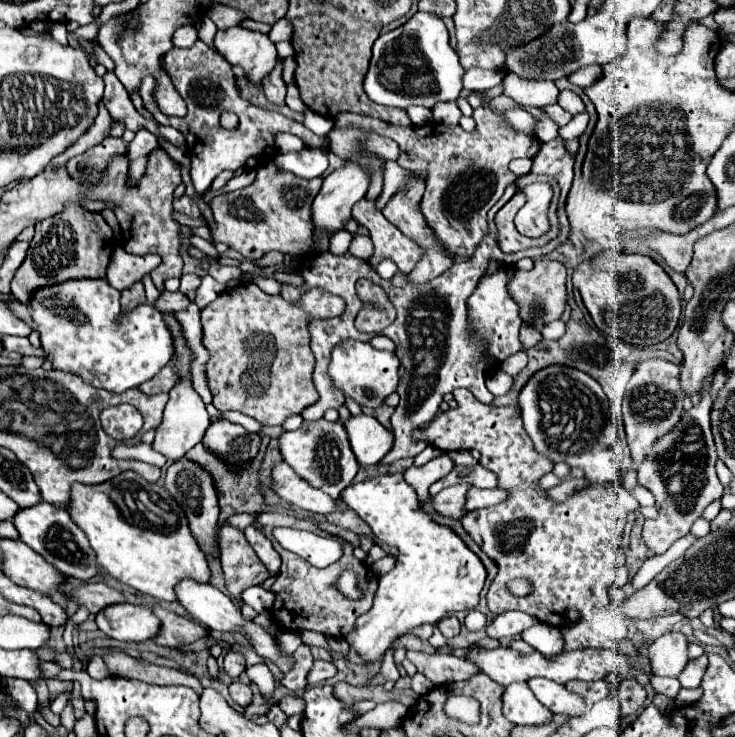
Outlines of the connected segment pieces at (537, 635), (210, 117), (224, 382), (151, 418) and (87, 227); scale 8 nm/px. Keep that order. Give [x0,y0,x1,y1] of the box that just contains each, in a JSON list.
[[521,623,563,655],[141,39,329,193],[201,283,345,425],[119,387,169,445],[11,205,113,303]]

